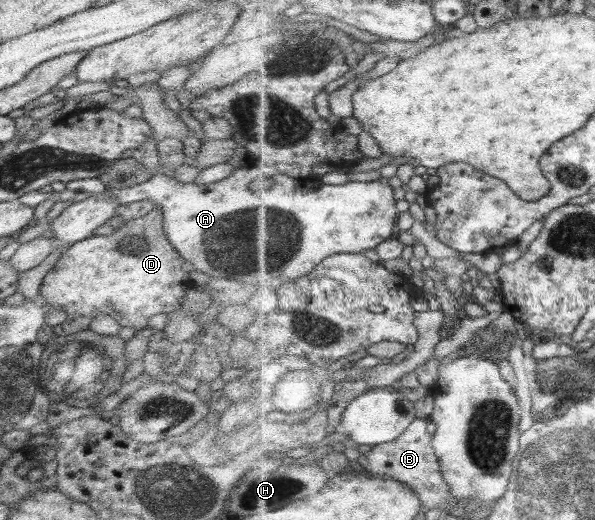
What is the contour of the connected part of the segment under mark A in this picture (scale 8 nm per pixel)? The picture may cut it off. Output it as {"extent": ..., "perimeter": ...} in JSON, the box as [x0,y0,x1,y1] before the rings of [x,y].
{"extent":[65,169,400,302],"perimeter":[[[236,169],[232,175],[221,179],[220,181],[215,181],[211,184],[206,185],[196,185],[194,182],[183,183],[176,180],[176,178],[171,178],[162,174],[156,174],[152,176],[148,181],[144,183],[139,183],[134,185],[134,187],[121,187],[120,189],[114,189],[113,187],[106,187],[102,183],[101,179],[86,178],[86,179],[76,179],[73,181],[68,181],[65,183],[67,189],[70,191],[75,191],[78,196],[87,196],[91,194],[103,194],[106,192],[111,196],[114,196],[118,201],[119,205],[124,205],[127,203],[134,203],[134,201],[150,200],[154,203],[155,208],[160,208],[164,215],[164,230],[166,231],[166,238],[170,241],[170,244],[174,246],[174,249],[180,253],[186,262],[190,262],[193,265],[193,269],[196,271],[201,271],[206,273],[211,278],[234,278],[238,281],[252,282],[257,288],[259,294],[265,299],[271,296],[271,302],[279,294],[280,289],[288,281],[296,281],[297,279],[302,279],[314,273],[314,270],[329,257],[334,254],[338,255],[340,253],[364,253],[368,249],[377,249],[382,243],[389,241],[396,237],[398,232],[397,226],[400,219],[400,209],[398,209],[398,199],[396,199],[396,193],[394,193],[394,187],[390,185],[388,178],[381,177],[379,180],[372,182],[362,182],[362,181],[349,181],[346,184],[341,185],[328,185],[323,183],[322,180],[318,178],[298,178],[296,180],[290,180],[286,178],[278,177],[272,182],[260,183],[258,185],[250,175],[249,171],[246,169]]]}

